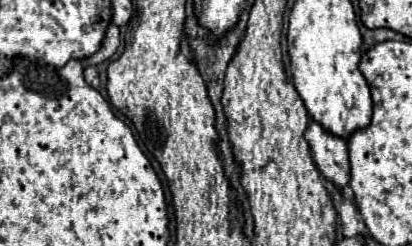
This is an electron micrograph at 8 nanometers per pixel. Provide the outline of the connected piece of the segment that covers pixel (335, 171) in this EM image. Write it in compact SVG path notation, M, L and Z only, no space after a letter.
M311 120L305 130L305 140L309 142L311 156L321 170L321 174L335 186L343 188L349 182L349 160L347 142L331 132L327 132L319 122Z

